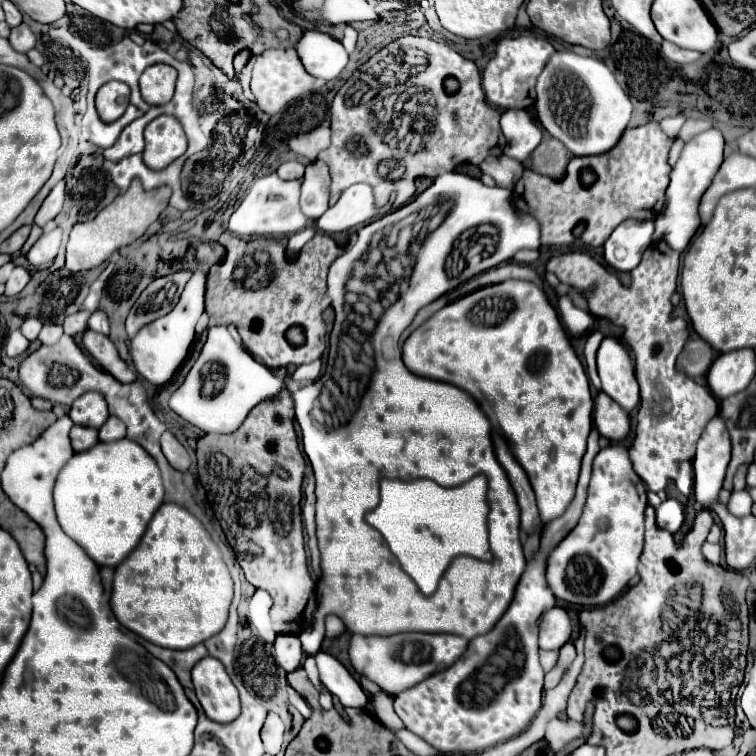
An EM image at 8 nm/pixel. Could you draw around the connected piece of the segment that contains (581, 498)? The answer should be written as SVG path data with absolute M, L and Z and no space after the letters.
M593 429L581 465L577 495L559 519L543 525L539 549L527 563L505 615L489 633L471 639L467 651L455 665L427 677L411 689L403 689L403 693L395 697L395 713L401 717L405 727L445 755L479 753L491 745L499 745L523 733L541 707L543 667L539 663L537 621L547 609L555 607L557 601L547 585L545 565L553 547L557 547L571 533L581 517L591 477L591 463L599 451L597 439L599 433Z

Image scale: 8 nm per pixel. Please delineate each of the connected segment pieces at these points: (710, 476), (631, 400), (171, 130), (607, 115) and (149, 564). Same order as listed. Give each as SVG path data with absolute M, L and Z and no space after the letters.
M715 415L705 427L697 443L697 455L693 459L695 501L707 511L713 511L713 505L719 503L719 491L725 479L729 457L731 457L729 433L723 419Z
M611 337L601 341L597 351L597 369L603 383L603 391L613 397L625 411L633 411L639 403L639 385L629 351Z
M159 115L145 129L143 161L151 169L163 169L187 149L187 139L181 123L175 117Z
M555 51L535 85L539 123L573 155L599 155L615 147L631 117L631 101L613 71L595 57Z
M163 503L139 545L115 569L111 609L117 621L167 649L191 649L217 635L233 599L233 581L203 523L177 503Z

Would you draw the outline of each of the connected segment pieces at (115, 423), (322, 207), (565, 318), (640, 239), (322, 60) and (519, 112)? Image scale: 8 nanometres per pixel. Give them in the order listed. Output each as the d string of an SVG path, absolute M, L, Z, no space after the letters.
M111 417L103 423L103 427L99 429L99 441L117 441L125 437L125 425L123 421L119 421L119 417Z
M313 161L307 165L301 189L301 211L317 221L329 209L329 171L323 161Z
M567 293L559 297L559 311L561 311L561 321L565 323L565 327L569 329L569 333L573 337L583 335L583 333L587 333L587 329L593 327L593 315L579 309Z
M627 219L605 241L605 261L617 271L631 271L639 265L643 251L651 245L655 223L651 219Z
M305 31L295 51L299 53L299 59L307 73L325 81L339 77L339 73L347 65L345 47L337 39L321 31Z
M509 109L501 115L500 125L506 138L503 154L523 162L532 153L529 147L541 143L541 129L533 123L529 113L524 109Z

